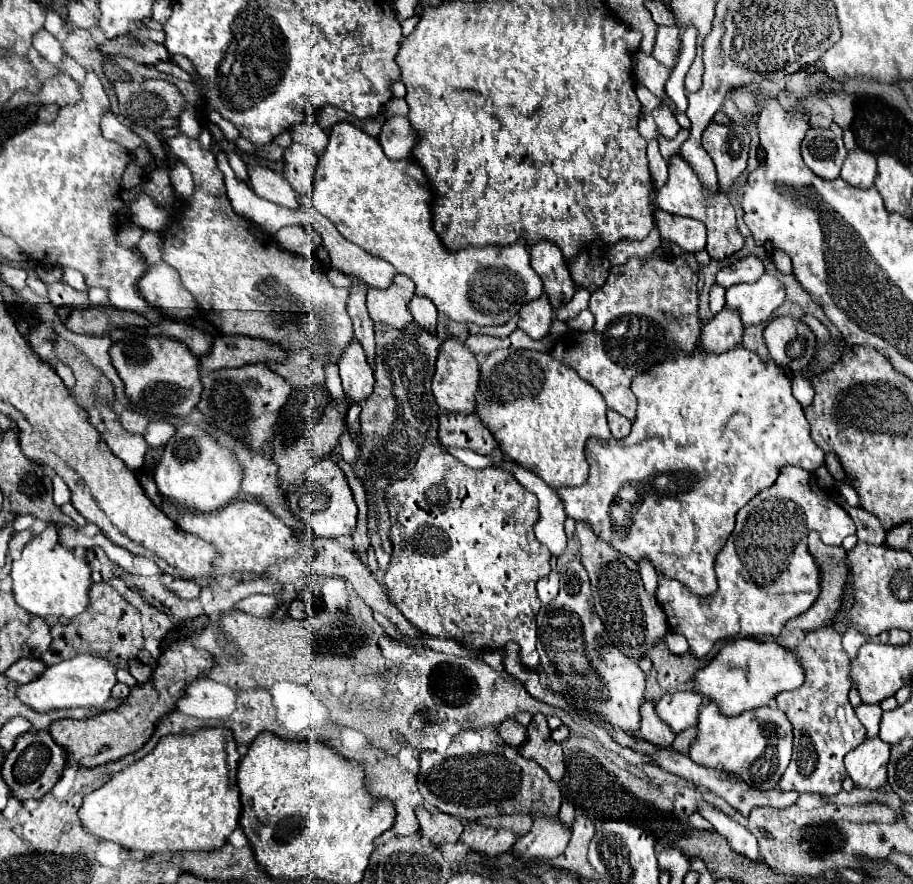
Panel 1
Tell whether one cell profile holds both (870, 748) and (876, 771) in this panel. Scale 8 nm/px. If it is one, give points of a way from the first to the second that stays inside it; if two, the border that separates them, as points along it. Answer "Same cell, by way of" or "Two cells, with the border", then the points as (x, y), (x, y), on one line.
Same cell, by way of (868, 756)

